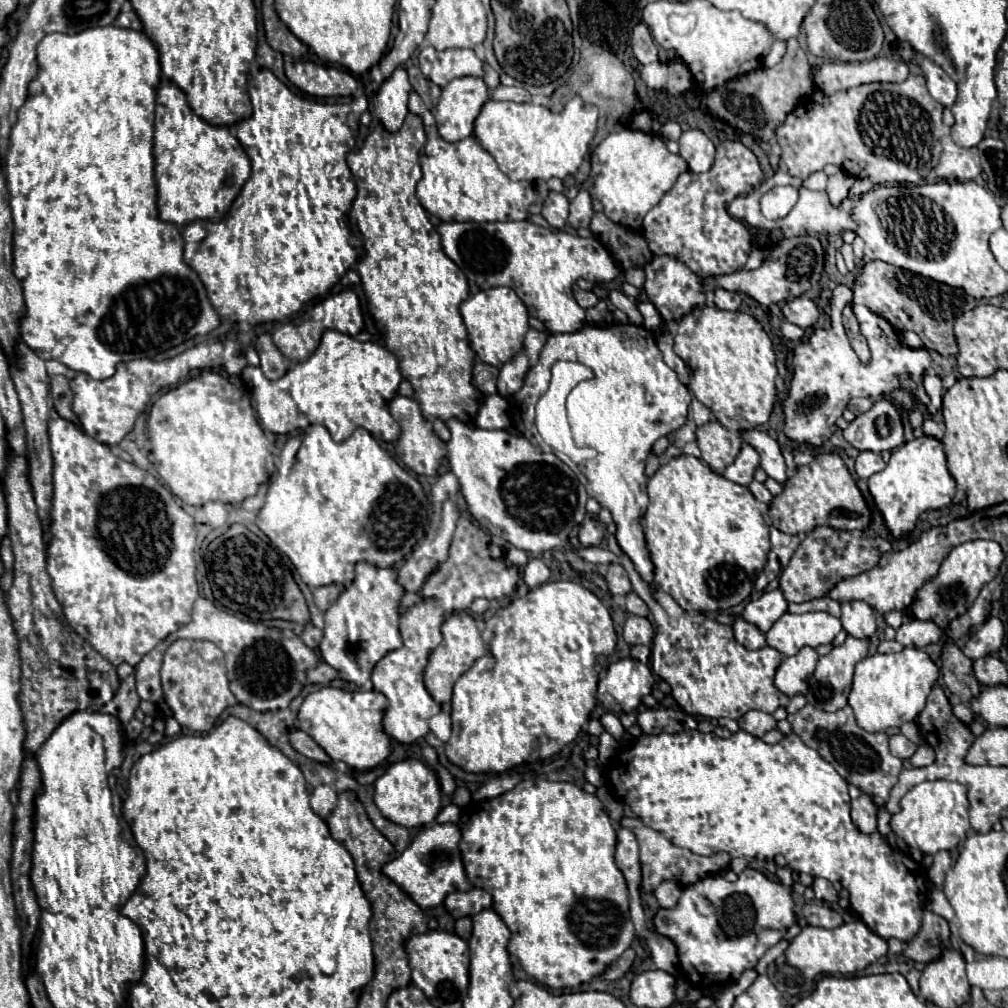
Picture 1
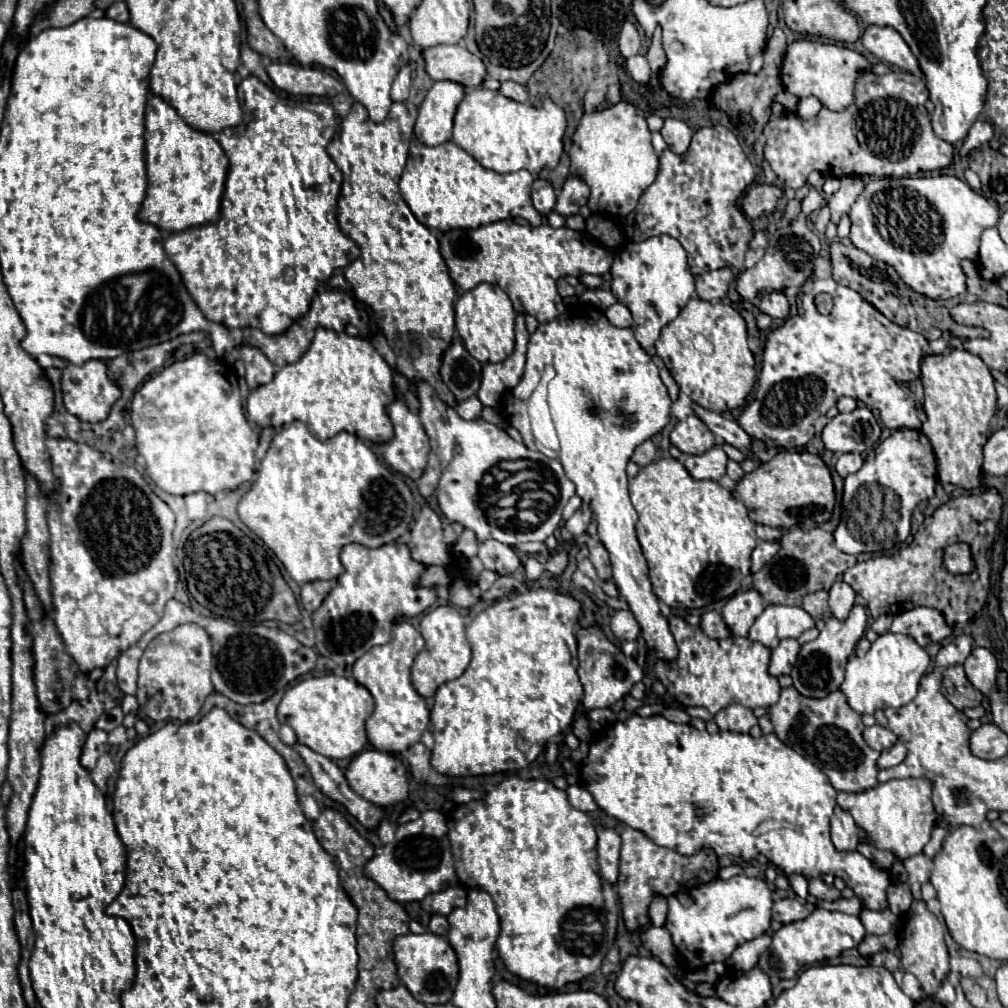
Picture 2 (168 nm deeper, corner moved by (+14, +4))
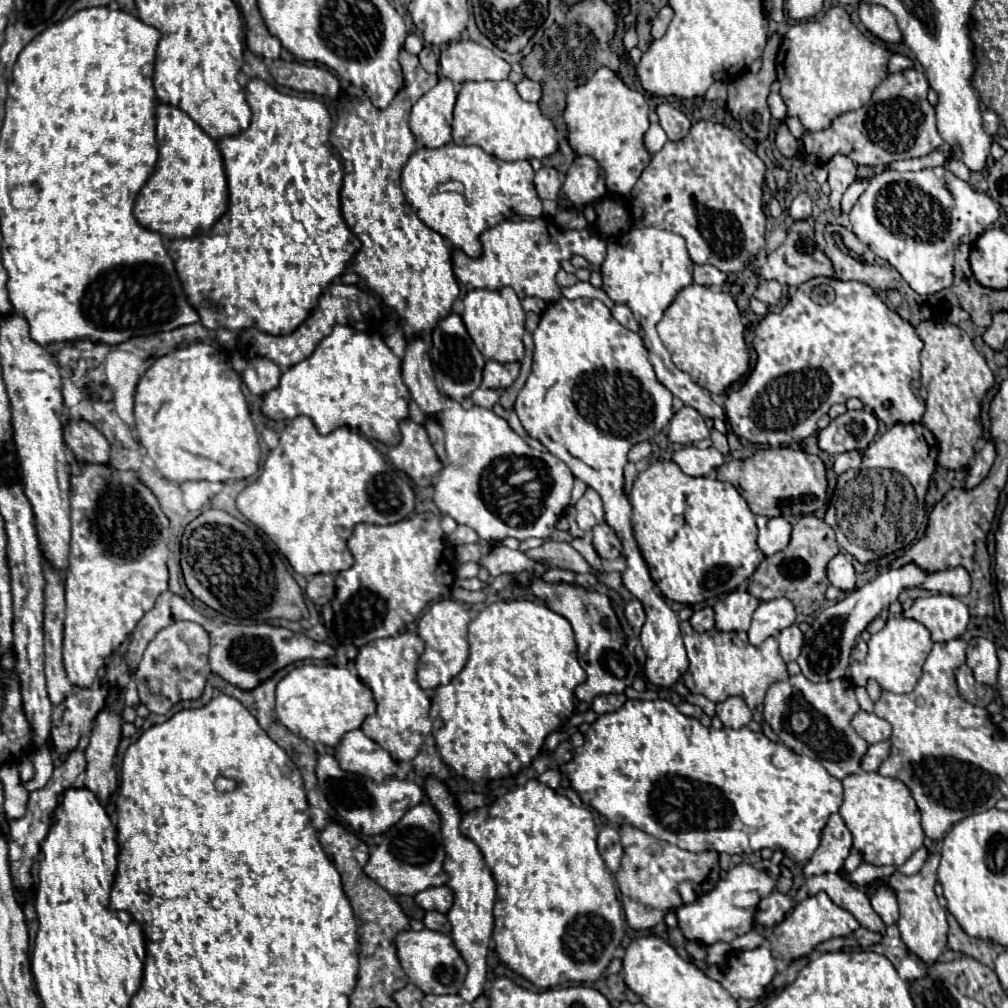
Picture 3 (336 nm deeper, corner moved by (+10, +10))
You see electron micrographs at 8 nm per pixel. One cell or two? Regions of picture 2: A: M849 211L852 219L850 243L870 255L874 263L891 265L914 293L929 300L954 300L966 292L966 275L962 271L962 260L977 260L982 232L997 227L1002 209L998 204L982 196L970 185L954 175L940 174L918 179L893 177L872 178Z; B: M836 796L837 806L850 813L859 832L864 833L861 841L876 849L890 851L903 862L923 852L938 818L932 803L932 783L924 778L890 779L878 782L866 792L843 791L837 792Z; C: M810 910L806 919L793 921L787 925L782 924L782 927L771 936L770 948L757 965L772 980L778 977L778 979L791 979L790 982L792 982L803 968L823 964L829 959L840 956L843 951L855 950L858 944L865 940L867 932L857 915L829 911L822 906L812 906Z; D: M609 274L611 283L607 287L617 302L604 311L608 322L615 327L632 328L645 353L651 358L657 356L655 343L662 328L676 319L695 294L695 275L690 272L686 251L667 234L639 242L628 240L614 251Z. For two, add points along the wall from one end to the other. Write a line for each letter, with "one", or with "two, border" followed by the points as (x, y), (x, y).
A: one
B: one
C: one
D: two, border (616, 302), (621, 302), (629, 311), (632, 317), (632, 327)

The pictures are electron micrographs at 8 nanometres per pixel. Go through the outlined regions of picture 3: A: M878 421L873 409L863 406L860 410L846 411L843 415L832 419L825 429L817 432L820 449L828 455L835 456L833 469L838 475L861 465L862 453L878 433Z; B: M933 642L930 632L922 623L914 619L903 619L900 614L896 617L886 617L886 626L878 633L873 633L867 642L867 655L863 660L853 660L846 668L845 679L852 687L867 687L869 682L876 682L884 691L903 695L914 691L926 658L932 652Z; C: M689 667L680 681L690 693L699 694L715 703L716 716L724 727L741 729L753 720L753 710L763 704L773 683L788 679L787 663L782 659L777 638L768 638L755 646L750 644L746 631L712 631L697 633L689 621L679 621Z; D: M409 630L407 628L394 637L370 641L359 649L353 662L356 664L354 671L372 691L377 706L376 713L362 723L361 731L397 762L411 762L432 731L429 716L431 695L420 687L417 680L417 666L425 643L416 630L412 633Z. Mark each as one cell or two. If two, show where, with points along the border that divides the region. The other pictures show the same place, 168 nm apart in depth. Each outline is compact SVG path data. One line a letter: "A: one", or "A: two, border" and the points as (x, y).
A: two, border (861, 453), (858, 450), (846, 450), (835, 456)
B: one
C: two, border (715, 704), (729, 696), (739, 696), (752, 710)
D: one

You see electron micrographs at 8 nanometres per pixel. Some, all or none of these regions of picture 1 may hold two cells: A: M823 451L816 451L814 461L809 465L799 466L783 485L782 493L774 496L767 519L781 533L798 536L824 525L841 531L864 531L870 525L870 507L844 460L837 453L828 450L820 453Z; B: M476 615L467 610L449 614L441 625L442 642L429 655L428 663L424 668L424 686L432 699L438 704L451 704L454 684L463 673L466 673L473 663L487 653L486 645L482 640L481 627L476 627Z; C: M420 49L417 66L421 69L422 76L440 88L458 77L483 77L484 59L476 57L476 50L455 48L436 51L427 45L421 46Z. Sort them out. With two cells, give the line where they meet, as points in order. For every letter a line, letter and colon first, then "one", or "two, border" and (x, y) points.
A: one
B: one
C: one

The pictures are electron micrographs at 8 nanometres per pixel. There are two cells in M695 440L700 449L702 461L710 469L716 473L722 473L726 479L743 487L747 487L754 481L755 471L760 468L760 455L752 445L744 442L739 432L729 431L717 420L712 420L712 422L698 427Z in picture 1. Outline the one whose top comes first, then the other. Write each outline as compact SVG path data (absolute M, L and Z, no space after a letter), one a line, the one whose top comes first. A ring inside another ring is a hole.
M717 420L698 427L695 440L702 461L716 473L722 473L732 465L745 443L739 432L729 431Z
M745 442L735 461L724 469L722 475L737 485L747 487L754 481L754 474L758 468L760 468L760 455L752 445Z

